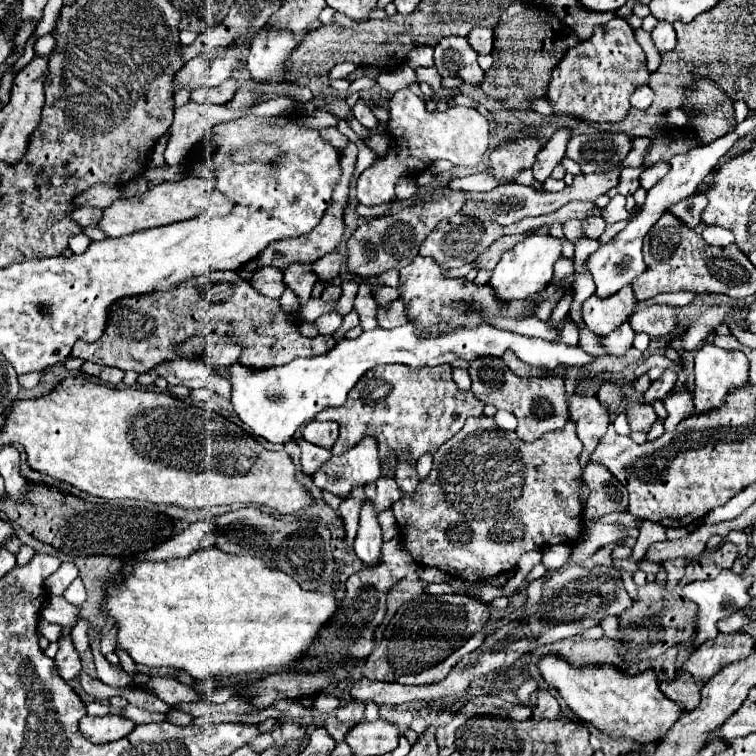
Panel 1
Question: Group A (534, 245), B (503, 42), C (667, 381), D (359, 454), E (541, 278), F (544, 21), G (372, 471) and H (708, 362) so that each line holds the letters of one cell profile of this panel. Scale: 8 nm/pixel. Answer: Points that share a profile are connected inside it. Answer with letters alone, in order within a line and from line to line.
A E
B F
C
D G
H

